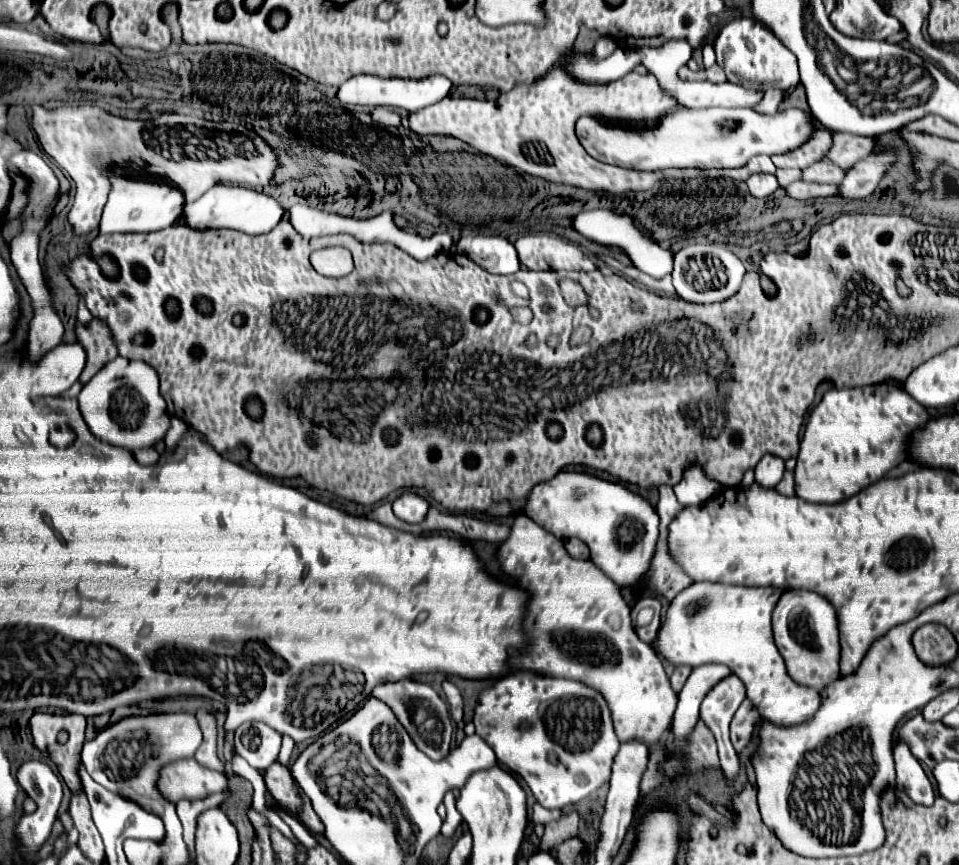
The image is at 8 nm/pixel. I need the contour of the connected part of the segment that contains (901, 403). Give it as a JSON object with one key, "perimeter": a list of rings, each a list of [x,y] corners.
{"perimeter":[[[877,383],[857,389],[831,389],[823,395],[821,403],[811,411],[797,455],[795,467],[795,489],[797,495],[809,503],[841,503],[861,489],[877,483],[887,471],[907,461],[913,433],[923,429],[931,415],[921,407],[899,383]]]}

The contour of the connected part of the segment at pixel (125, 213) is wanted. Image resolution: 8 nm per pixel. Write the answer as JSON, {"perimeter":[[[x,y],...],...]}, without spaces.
{"perimeter":[[[99,159],[99,165],[111,183],[111,193],[103,209],[99,233],[151,233],[173,225],[181,217],[181,209],[185,207],[185,195],[181,195],[181,189],[177,189],[177,185],[145,179],[137,181],[113,169],[113,165],[103,163],[103,159]]]}

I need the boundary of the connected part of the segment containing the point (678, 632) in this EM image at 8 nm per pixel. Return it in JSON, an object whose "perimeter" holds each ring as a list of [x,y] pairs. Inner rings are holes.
{"perimeter":[[[711,581],[691,583],[671,601],[653,649],[671,665],[729,665],[745,683],[747,697],[759,715],[773,725],[789,727],[809,721],[821,707],[821,695],[815,689],[797,685],[787,675],[783,657],[773,641],[771,615],[783,593],[785,589],[777,587],[741,587]]]}

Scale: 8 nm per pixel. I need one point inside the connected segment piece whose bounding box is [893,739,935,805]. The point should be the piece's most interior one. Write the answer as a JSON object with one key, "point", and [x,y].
{"point":[911,778]}

